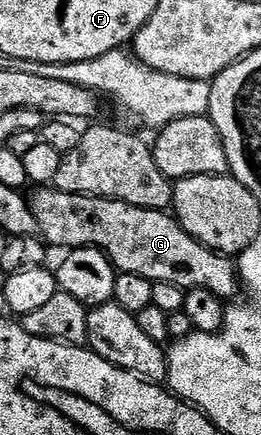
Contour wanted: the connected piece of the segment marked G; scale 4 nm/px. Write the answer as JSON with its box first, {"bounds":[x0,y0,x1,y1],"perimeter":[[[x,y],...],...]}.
{"bounds":[29,187,241,299],"perimeter":[[[39,187],[34,190],[35,194],[30,194],[29,204],[33,215],[37,219],[39,224],[39,233],[41,234],[42,240],[46,242],[48,246],[63,249],[62,251],[70,251],[73,249],[99,249],[104,253],[112,265],[115,266],[119,273],[128,273],[129,275],[141,275],[145,279],[149,279],[154,284],[160,285],[161,283],[169,283],[173,287],[182,289],[184,291],[189,289],[208,289],[213,291],[213,295],[217,295],[220,299],[228,299],[235,292],[240,292],[241,282],[239,280],[239,270],[236,262],[232,260],[230,256],[217,253],[214,249],[205,247],[197,239],[193,239],[193,235],[189,235],[189,231],[185,231],[179,226],[178,220],[170,212],[162,209],[146,209],[145,207],[133,207],[129,203],[121,203],[120,201],[114,201],[108,197],[90,197],[89,195],[77,195],[76,193],[66,193],[60,189],[54,187]]]}

